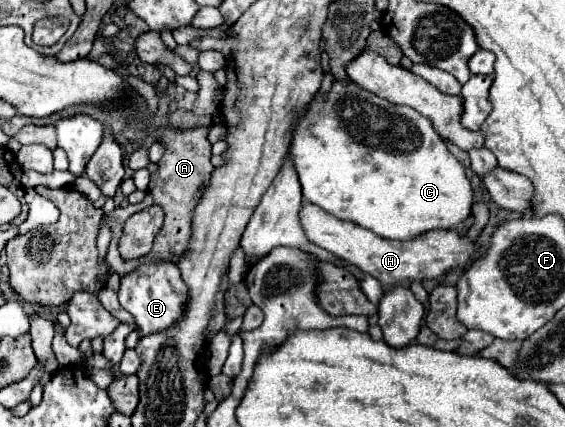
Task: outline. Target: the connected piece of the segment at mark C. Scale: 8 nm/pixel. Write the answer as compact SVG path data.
M333 82L327 96L315 96L307 114L297 122L291 156L303 186L303 198L341 220L351 220L383 238L413 240L431 230L453 228L471 216L473 188L463 164L447 150L443 138L423 116L363 92L355 84Z

